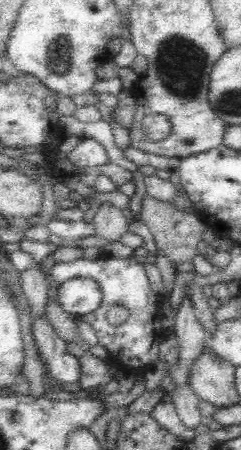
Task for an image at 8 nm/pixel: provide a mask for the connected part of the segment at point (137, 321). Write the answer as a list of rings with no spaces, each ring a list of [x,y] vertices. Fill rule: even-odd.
[[[103,255],[93,260],[80,257],[69,263],[56,263],[51,275],[53,282],[60,284],[70,277],[90,277],[97,281],[102,293],[99,307],[83,315],[82,319],[89,321],[95,329],[98,343],[107,348],[108,353],[112,353],[113,357],[119,357],[121,370],[142,375],[147,365],[159,353],[159,347],[168,335],[168,331],[161,328],[165,316],[162,296],[151,290],[143,264],[133,256],[119,259],[111,255]],[[117,305],[121,309],[127,309],[127,318],[123,323],[109,323],[106,318],[107,311]]]

